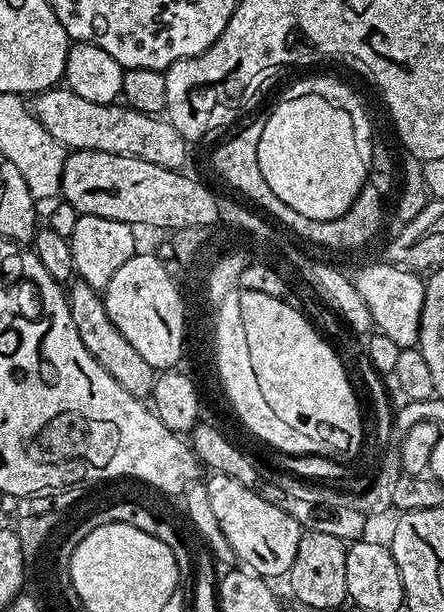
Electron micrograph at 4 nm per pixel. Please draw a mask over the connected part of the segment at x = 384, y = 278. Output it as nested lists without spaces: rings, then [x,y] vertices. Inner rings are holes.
[[[388,262],[380,263],[365,264],[357,273],[352,273],[353,287],[361,295],[363,302],[367,302],[367,310],[371,310],[374,329],[380,335],[391,338],[391,342],[395,342],[395,346],[412,348],[421,339],[421,311],[423,310],[423,302],[425,301],[426,281],[418,273],[403,270],[396,264]]]

